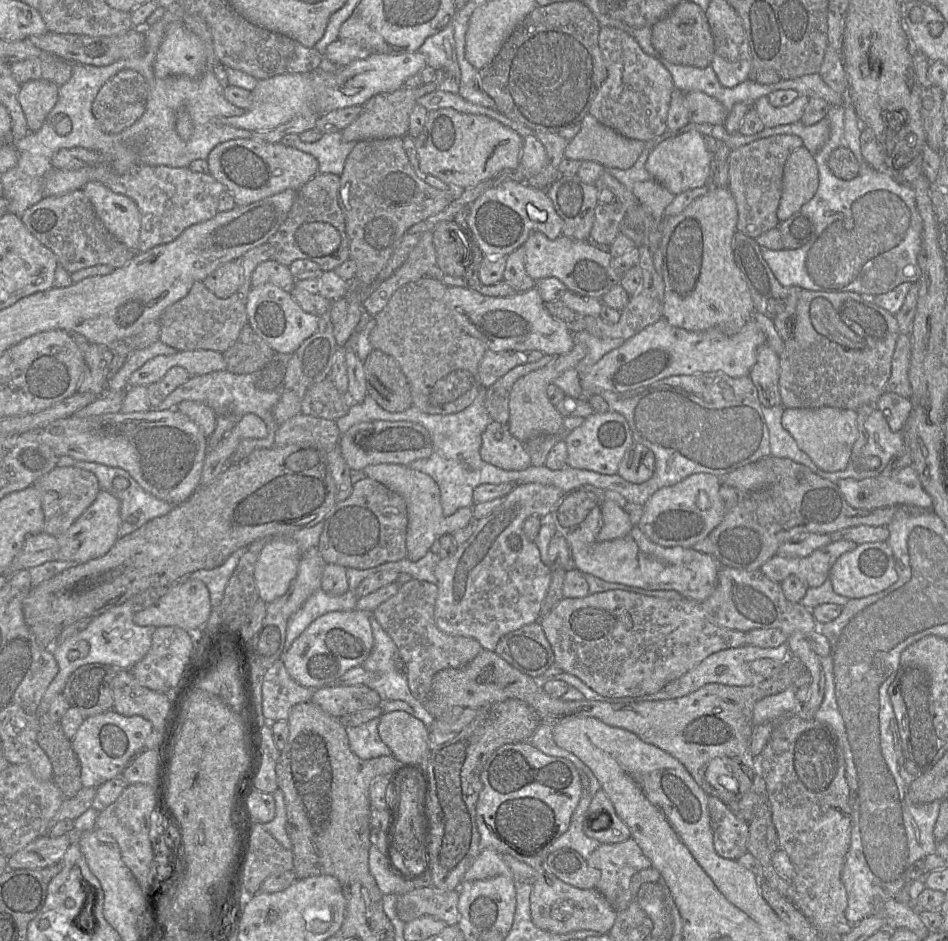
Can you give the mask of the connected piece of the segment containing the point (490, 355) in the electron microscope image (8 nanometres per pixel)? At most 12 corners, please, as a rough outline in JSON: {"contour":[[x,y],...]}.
{"contour":[[487,349],[478,368],[488,388],[516,366],[536,362],[539,350]]}

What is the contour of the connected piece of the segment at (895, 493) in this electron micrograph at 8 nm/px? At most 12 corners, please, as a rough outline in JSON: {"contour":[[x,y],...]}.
{"contour":[[912,465],[891,476],[840,479],[856,509],[931,510]]}

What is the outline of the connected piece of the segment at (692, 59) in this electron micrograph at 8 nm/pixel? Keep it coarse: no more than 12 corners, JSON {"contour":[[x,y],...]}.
{"contour":[[686,1],[652,26],[667,61],[705,68],[714,38],[699,5]]}

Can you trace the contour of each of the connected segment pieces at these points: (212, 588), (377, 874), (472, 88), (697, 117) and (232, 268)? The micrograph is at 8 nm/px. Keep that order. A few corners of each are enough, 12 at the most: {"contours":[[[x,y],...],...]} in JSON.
{"contours":[[[245,547],[220,566],[197,570],[179,581],[200,580],[209,590],[213,608],[220,605],[225,587]],[[369,850],[369,870],[383,895],[402,895],[416,883],[394,870],[386,853]],[[456,51],[461,72],[458,95],[473,104],[497,110],[478,87],[478,70]],[[703,92],[685,94],[690,122],[725,126],[728,111]],[[242,259],[211,273],[204,285],[228,298],[243,284]]]}

